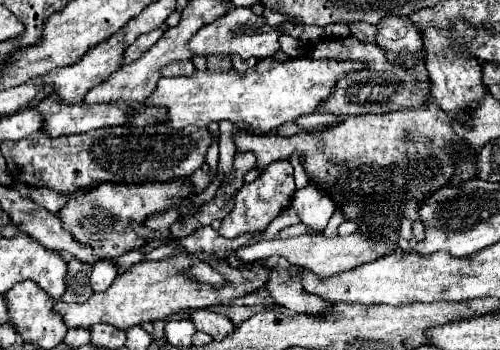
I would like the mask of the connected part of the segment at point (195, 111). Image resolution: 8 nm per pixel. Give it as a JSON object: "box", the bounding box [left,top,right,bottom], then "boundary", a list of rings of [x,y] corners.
{"box":[144,58,364,134],"boundary":[[[292,58],[288,62],[276,62],[276,60],[260,60],[258,62],[258,72],[250,72],[250,76],[238,76],[234,70],[230,72],[194,72],[194,76],[174,76],[174,78],[160,78],[156,90],[146,98],[144,104],[150,106],[162,106],[168,110],[168,124],[170,128],[186,128],[186,126],[196,126],[196,128],[208,128],[212,122],[222,122],[228,120],[230,124],[242,124],[244,128],[254,130],[256,134],[268,134],[270,130],[278,128],[284,122],[292,122],[300,118],[302,114],[312,114],[316,112],[316,106],[326,100],[336,86],[336,80],[342,78],[346,72],[364,68],[362,64],[356,62],[334,62],[334,60],[312,60],[312,58]]]}

